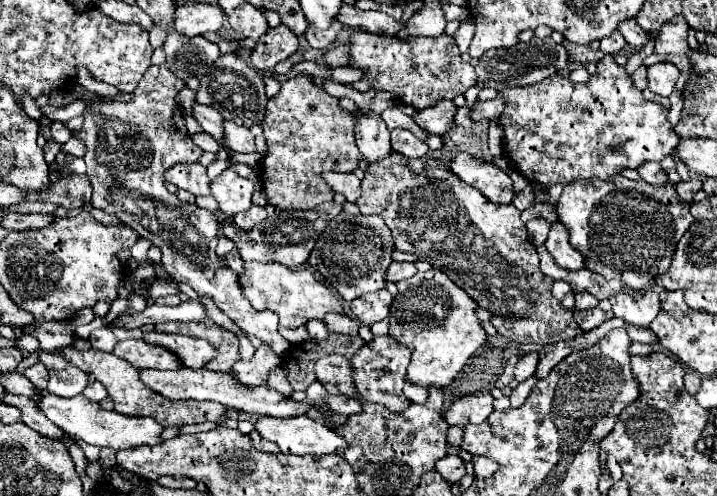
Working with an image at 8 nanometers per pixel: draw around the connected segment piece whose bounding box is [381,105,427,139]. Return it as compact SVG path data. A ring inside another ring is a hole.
M397 105L395 107L389 107L389 109L385 109L383 113L381 113L381 117L383 117L383 121L385 121L385 125L387 125L387 129L391 131L391 129L395 129L395 127L401 127L401 129L407 129L407 131L411 131L415 137L425 137L427 133L425 131L421 131L421 127L409 117L409 115L405 115Z

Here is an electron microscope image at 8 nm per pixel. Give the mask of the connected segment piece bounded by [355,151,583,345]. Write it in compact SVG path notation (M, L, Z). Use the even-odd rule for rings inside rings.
M393 151L387 159L379 161L379 163L373 163L373 167L371 167L371 169L365 173L365 177L361 179L361 189L363 189L363 195L355 201L357 207L359 207L359 211L361 211L363 215L379 215L379 217L387 223L387 227L393 231L393 243L395 243L395 247L397 247L399 251L403 251L403 253L413 253L413 255L417 255L417 257L423 259L423 261L425 261L425 257L427 257L435 269L443 271L453 283L457 283L463 291L467 291L467 295L471 295L471 299L475 299L475 301L479 303L479 307L491 311L491 313L493 313L491 323L493 323L493 327L497 329L497 333L501 333L503 337L507 337L507 339L511 339L511 341L517 341L517 343L549 345L549 343L557 343L557 341L569 341L569 339L573 339L573 337L577 337L577 335L583 333L583 331L579 329L579 325L575 323L575 319L573 319L573 311L571 311L571 309L565 309L565 307L561 305L561 301L551 295L553 279L549 279L549 277L545 277L545 275L541 273L541 269L539 269L539 257L537 257L535 245L529 241L529 237L527 237L527 227L525 227L525 223L521 221L521 211L519 211L515 205L497 205L497 203L491 203L487 197L483 197L483 193L481 193L479 189L475 189L475 187L463 183L463 181L445 165L445 161L441 161L441 159L425 157L425 171L423 171L423 173L413 173L413 171L409 169L409 165L407 165L407 157L405 157L403 153L397 153L397 151Z

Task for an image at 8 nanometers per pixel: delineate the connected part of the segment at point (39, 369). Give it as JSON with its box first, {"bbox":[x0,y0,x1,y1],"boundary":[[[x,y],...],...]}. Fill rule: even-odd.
{"bbox":[23,363,49,389],"boundary":[[[35,363],[33,367],[25,369],[23,373],[37,389],[45,389],[47,387],[47,381],[49,381],[49,371],[47,367],[43,367],[43,363]]]}

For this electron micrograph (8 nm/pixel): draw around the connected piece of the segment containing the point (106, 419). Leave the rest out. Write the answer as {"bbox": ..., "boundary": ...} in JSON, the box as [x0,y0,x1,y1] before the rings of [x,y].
{"bbox":[39,391,163,451],"boundary":[[[39,391],[39,395],[41,395],[39,409],[47,415],[47,419],[51,419],[57,427],[67,431],[71,437],[79,437],[81,441],[89,445],[111,447],[119,451],[119,449],[131,449],[137,445],[161,443],[163,425],[151,417],[127,417],[127,415],[119,415],[117,411],[105,411],[99,407],[99,403],[87,401],[83,395],[77,395],[71,399],[53,395],[49,391]]]}

